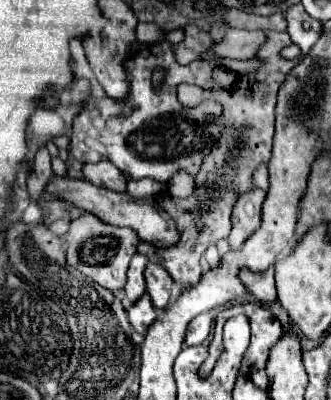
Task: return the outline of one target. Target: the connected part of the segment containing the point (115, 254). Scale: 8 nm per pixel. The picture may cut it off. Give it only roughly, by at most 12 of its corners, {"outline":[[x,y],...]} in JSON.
{"outline":[[93,213],[71,221],[69,265],[125,287],[139,237]]}

